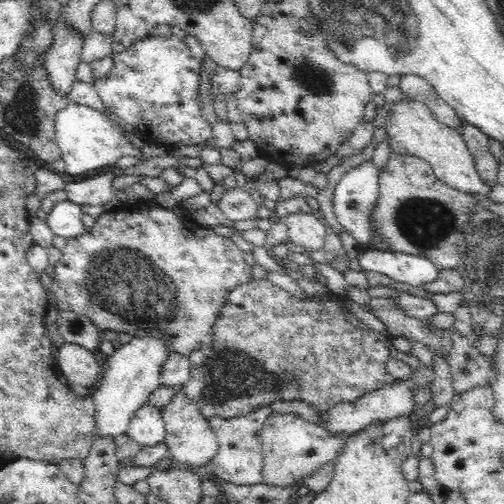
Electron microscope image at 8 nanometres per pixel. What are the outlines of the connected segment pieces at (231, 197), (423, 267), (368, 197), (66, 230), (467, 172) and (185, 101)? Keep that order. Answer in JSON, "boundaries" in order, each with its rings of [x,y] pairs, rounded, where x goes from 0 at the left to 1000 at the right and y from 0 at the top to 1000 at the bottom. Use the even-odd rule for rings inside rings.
{"boundaries":[[[[472,367],[448,377],[429,407],[440,417],[440,425],[460,440],[504,437],[504,433],[512,433],[508,425],[516,413],[516,407],[500,391],[498,379]]],[[[718,494],[708,512],[720,536],[754,540],[817,567],[857,560],[871,540],[863,524],[835,504]]],[[[738,317],[706,325],[687,337],[687,343],[671,357],[661,381],[661,421],[669,438],[708,476],[710,484],[726,480],[726,472],[732,470],[730,429],[750,393],[752,341],[754,335],[746,333]]],[[[133,395],[107,405],[91,423],[89,438],[107,466],[149,476],[173,456],[163,442],[163,425],[163,413]]],[[[802,194],[782,212],[776,232],[766,244],[766,252],[768,276],[776,284],[778,300],[792,302],[794,306],[823,306],[839,313],[861,335],[865,353],[873,355],[893,373],[905,375],[925,387],[938,385],[946,391],[966,391],[972,385],[972,377],[976,377],[976,369],[984,367],[984,361],[972,365],[962,353],[956,353],[940,321],[940,312],[927,296],[927,286],[909,258],[869,238],[857,226],[857,218],[841,204],[817,202]]],[[[302,65],[248,101],[224,105],[222,113],[224,137],[183,167],[202,204],[246,244],[262,248],[292,280],[327,292],[417,282],[423,274],[419,248],[401,232],[387,198],[399,123],[381,109],[365,81],[343,67],[317,73]]]]}

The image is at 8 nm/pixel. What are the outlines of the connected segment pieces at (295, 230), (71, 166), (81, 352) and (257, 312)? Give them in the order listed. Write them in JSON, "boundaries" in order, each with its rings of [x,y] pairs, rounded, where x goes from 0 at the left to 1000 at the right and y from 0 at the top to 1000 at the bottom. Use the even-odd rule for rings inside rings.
{"boundaries":[[[[577,423],[560,435],[571,476],[603,490],[613,500],[641,492],[649,468],[649,444],[617,423]]],[[[139,202],[109,226],[107,254],[121,313],[131,323],[129,341],[139,349],[159,349],[179,337],[222,329],[246,308],[276,308],[274,298],[252,286],[248,272],[218,234],[204,220],[190,218],[183,210]]],[[[127,681],[113,698],[117,730],[139,760],[181,768],[194,754],[198,728],[187,702],[163,687]]],[[[524,552],[500,554],[448,583],[421,643],[419,690],[407,696],[409,714],[401,722],[409,744],[407,768],[403,788],[389,800],[407,831],[421,825],[478,827],[552,796],[605,798],[625,815],[641,817],[667,798],[698,798],[732,778],[794,758],[794,748],[774,742],[770,734],[770,720],[782,712],[774,702],[780,671],[734,623],[710,629],[700,619],[700,607],[708,601],[694,595],[690,585],[649,579],[655,591],[597,595]],[[698,621],[726,643],[722,651],[694,641],[690,627]]]]}

